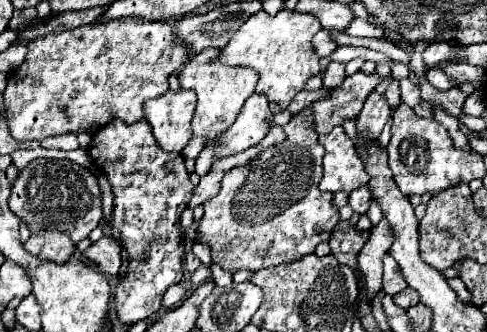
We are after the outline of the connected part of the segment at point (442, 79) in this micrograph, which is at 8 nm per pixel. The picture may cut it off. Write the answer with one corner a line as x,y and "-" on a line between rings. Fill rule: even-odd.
429,68
429,72
427,72
427,80
429,80
433,86
439,86
441,92
445,92
445,90
457,86
457,82
451,80
451,78
449,78
445,72
441,72
439,68

